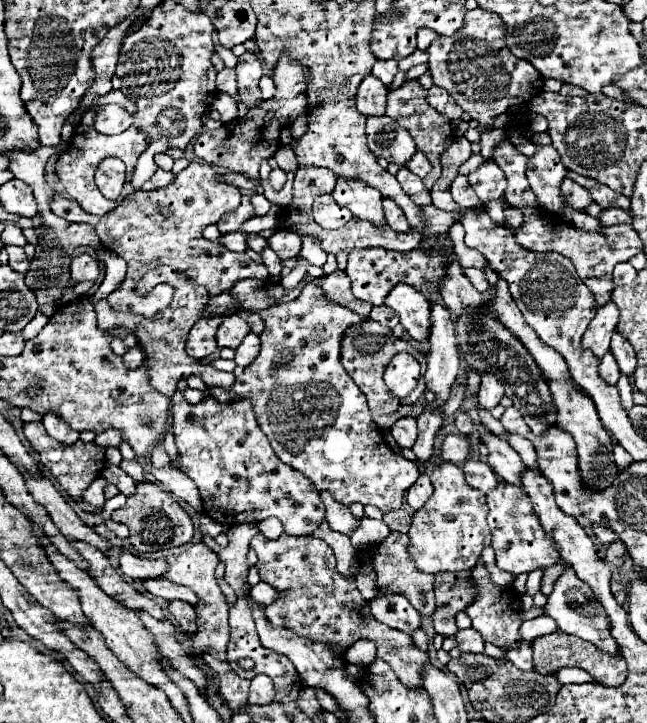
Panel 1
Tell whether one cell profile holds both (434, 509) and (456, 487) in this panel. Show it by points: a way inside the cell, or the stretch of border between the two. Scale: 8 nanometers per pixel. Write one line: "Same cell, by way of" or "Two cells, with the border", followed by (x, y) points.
Same cell, by way of (446, 500)

